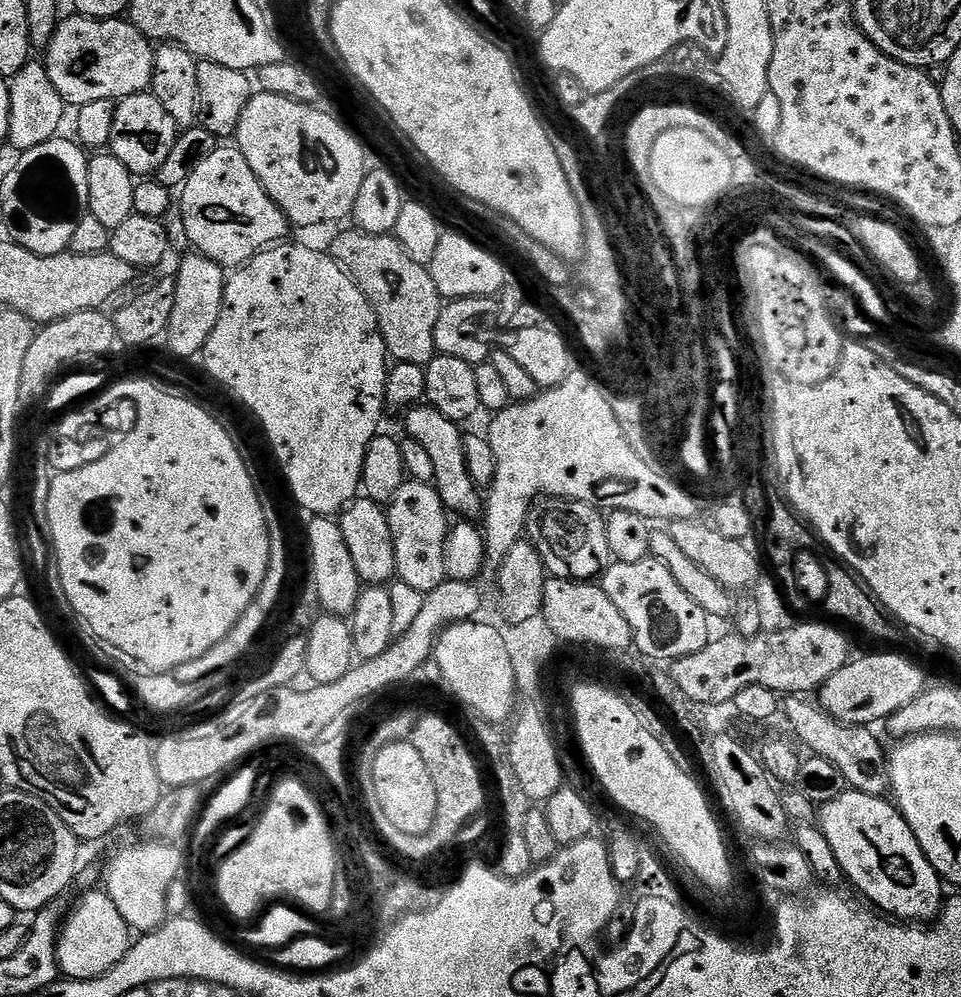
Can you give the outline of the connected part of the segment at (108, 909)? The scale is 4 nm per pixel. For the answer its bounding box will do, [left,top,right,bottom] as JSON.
[56,890,134,980]

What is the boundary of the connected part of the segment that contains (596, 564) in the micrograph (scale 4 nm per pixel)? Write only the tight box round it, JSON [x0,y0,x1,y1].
[526,498,612,581]

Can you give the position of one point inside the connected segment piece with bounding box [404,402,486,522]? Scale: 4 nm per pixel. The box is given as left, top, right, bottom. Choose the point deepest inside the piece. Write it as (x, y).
(440, 436)

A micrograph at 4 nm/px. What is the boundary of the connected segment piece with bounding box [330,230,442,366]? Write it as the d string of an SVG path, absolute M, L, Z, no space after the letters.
M351 231L340 232L333 238L330 247L332 259L352 277L362 294L366 294L380 324L389 357L402 364L427 366L438 355L434 330L438 326L442 307L442 298L438 294L438 286L434 286L431 271L425 265L414 262L395 235Z

